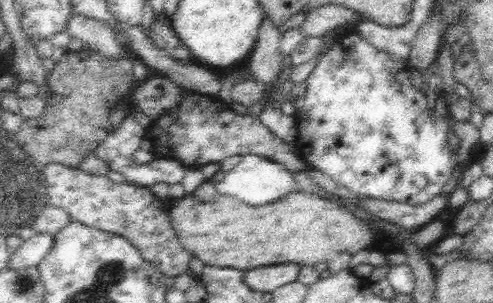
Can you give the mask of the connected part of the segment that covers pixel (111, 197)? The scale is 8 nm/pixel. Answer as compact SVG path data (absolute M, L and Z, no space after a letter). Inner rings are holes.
M60 163L46 165L43 175L47 204L62 208L70 215L70 219L85 226L114 232L126 238L147 262L171 279L189 273L192 255L180 243L177 231L171 226L169 214L158 208L155 195L149 187L112 182L105 175L91 175Z

